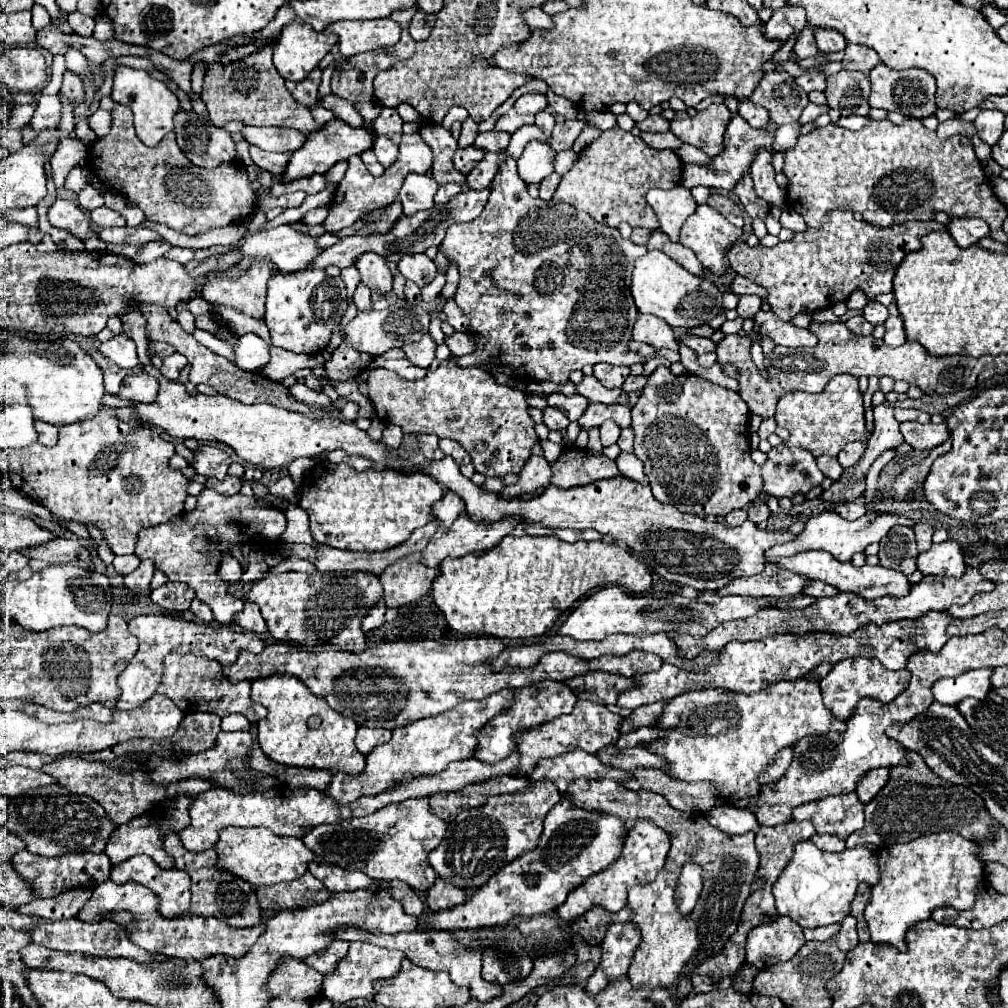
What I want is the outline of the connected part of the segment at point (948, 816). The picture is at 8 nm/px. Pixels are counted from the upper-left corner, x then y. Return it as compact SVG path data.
M905 751L907 765L895 765L889 773L889 781L875 795L873 801L865 805L865 827L863 831L853 833L847 839L847 847L855 845L893 845L907 843L921 835L937 833L937 831L957 831L965 839L985 841L989 837L989 825L995 823L989 813L985 813L985 805L981 797L977 797L971 789L953 785L939 775L935 775L921 755L913 751Z

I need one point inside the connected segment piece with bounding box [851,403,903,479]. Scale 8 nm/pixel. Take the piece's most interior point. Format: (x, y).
(886, 435)

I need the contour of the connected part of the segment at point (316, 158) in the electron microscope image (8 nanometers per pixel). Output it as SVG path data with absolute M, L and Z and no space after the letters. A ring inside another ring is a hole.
M333 119L321 131L311 133L301 149L291 153L289 165L287 165L287 169L285 169L285 173L281 177L283 177L283 181L295 181L295 179L301 179L301 177L311 177L315 173L325 175L335 163L347 161L351 155L361 155L363 151L371 149L373 141L375 141L375 133L371 129L351 127L345 121L341 121L341 119Z

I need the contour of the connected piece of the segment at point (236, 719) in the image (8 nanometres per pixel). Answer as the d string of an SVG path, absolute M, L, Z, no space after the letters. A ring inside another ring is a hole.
M233 713L233 715L227 715L223 717L223 723L221 723L221 729L223 731L245 731L249 729L249 721L245 715L239 715L239 713Z

